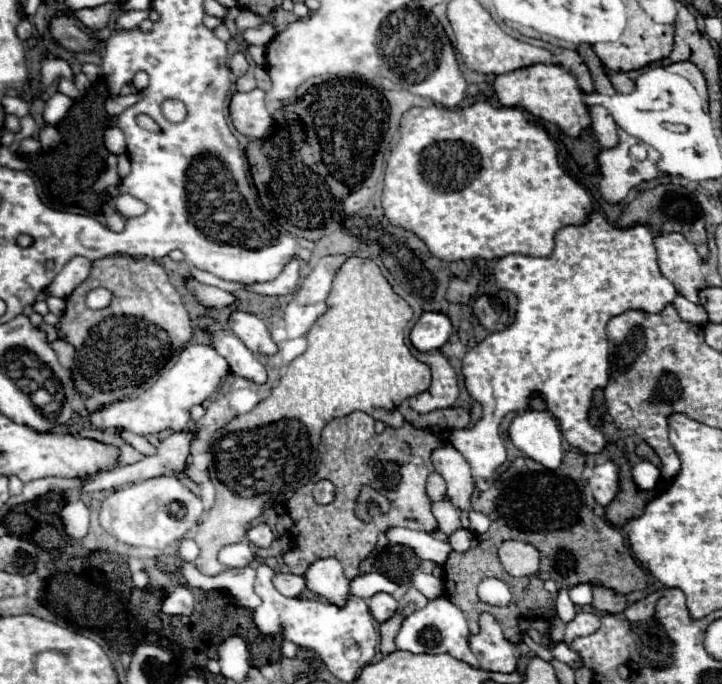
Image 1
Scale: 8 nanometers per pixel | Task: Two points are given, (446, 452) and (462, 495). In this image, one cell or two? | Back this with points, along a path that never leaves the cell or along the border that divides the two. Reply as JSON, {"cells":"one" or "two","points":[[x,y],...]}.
{"cells":"one","points":[[455,464]]}

